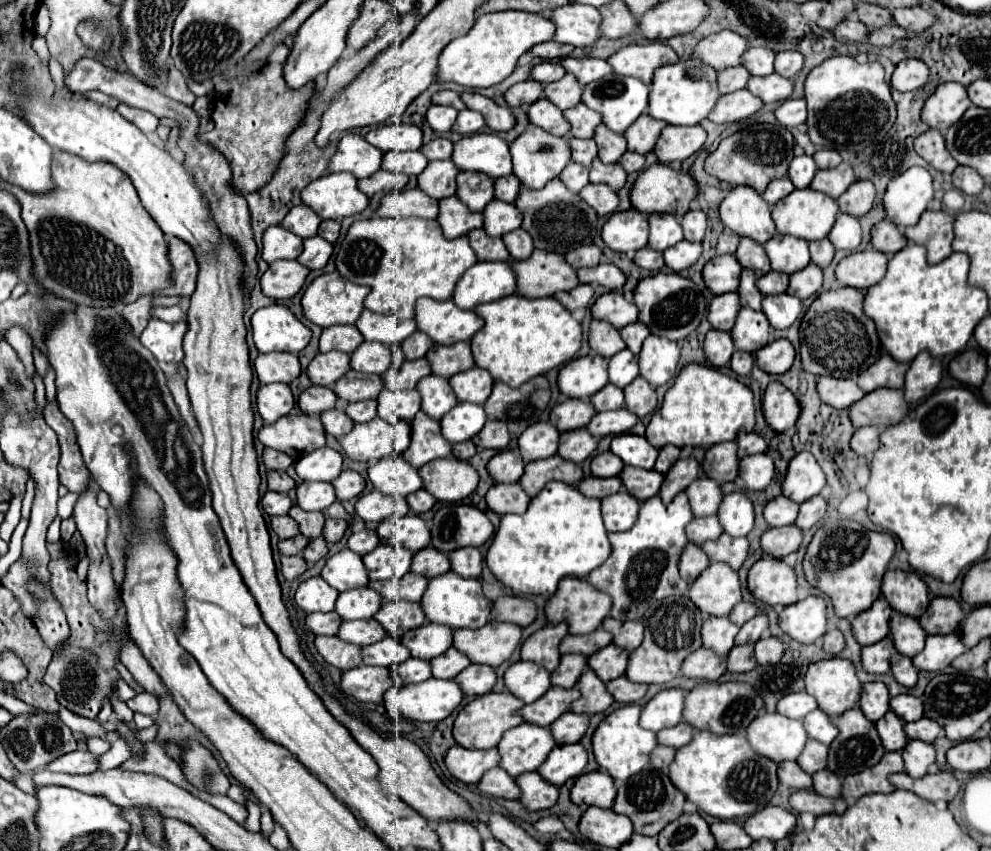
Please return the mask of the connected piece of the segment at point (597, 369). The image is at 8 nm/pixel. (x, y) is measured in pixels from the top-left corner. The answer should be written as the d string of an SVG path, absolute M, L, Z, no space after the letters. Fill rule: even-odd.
M595 351L563 365L557 377L559 391L573 399L589 399L607 383L607 361Z

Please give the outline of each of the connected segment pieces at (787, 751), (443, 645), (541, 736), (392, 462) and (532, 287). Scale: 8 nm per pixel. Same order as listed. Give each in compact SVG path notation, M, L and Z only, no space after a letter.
M763 713L745 729L751 749L775 763L795 761L807 743L807 731L801 721L779 713Z
M425 623L419 629L411 629L401 637L401 643L409 649L411 657L431 661L451 647L451 629L447 625Z
M521 723L499 741L499 767L511 777L519 777L527 771L537 771L537 767L547 759L549 751L555 747L551 731L547 727L537 727L533 723Z
M385 457L367 469L373 489L391 495L391 497L407 497L423 487L423 481L415 467L407 465L403 457Z
M535 249L527 261L509 261L517 277L517 293L527 299L549 297L579 285L577 273L563 257Z

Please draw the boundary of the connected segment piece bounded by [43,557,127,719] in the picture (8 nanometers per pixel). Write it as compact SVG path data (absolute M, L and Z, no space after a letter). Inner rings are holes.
M69 557L49 561L49 573L51 573L51 579L49 579L51 589L53 589L55 597L59 599L59 603L63 605L63 611L71 625L71 637L63 645L63 649L53 655L53 661L51 661L43 681L51 689L55 689L57 701L63 707L67 707L69 711L73 711L81 717L95 719L103 705L103 699L111 693L113 685L119 681L115 661L119 659L119 645L121 645L121 639L125 633L123 627L127 625L125 607L121 603L119 615L115 621L103 621L99 617L99 613L95 611L95 607L87 601L85 583L79 581L75 569L71 567Z

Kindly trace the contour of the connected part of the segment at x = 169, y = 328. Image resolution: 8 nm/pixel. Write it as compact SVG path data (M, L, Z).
M151 319L141 333L141 343L155 355L157 361L181 361L183 359L183 337L187 333L187 323L167 323L161 319Z

